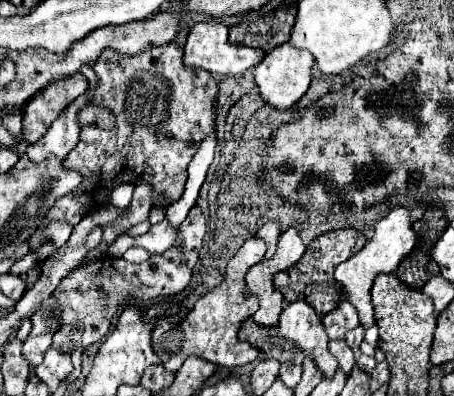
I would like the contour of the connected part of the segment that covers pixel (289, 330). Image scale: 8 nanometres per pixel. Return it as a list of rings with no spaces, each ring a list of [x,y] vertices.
[[[294,300],[282,310],[278,320],[278,334],[294,340],[304,354],[312,356],[324,378],[334,376],[338,364],[328,350],[328,334],[320,324],[320,316],[308,302]]]

